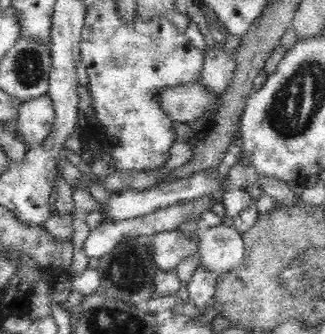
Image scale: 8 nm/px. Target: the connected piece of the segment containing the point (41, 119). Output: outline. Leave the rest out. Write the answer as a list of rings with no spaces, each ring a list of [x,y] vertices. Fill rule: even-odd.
[[[48,93],[23,101],[16,125],[21,141],[27,146],[45,142],[55,119],[54,103]]]

